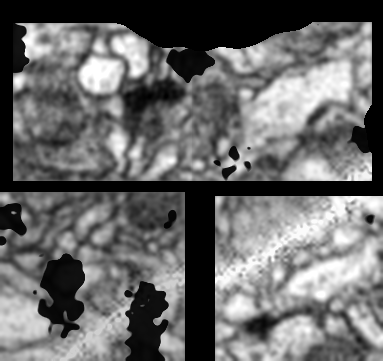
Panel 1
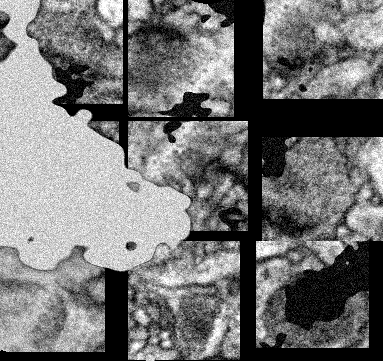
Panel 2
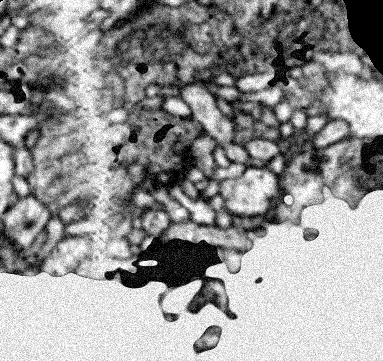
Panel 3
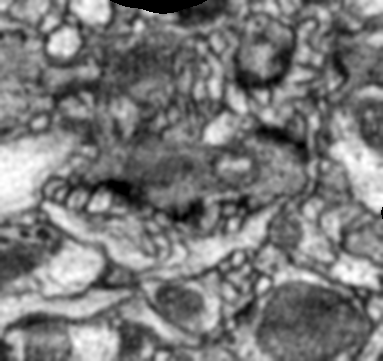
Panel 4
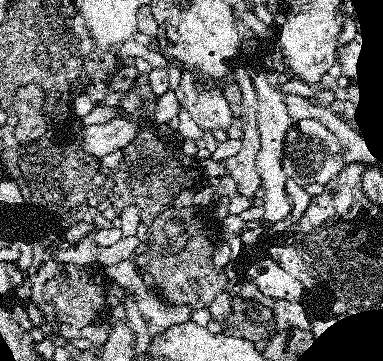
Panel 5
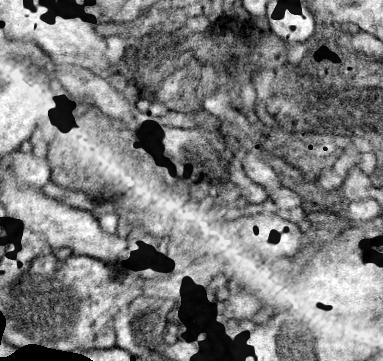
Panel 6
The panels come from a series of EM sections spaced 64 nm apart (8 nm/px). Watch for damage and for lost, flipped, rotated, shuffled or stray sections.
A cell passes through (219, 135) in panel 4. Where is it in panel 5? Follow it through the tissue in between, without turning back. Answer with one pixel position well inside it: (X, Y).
(131, 218)

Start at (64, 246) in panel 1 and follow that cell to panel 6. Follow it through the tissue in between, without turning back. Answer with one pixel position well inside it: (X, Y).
(283, 199)

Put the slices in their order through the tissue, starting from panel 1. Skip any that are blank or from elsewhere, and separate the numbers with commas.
1, 6, 2, 3, 5, 4

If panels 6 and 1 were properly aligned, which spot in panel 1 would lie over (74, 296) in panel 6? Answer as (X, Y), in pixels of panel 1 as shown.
(302, 355)

